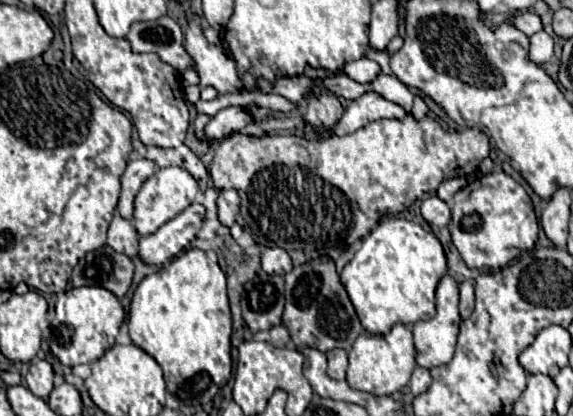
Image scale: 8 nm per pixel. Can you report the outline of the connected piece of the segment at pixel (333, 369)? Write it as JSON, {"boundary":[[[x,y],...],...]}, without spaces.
{"boundary":[[[336,348],[336,350],[330,350],[328,354],[328,370],[326,374],[334,380],[344,380],[346,378],[346,368],[348,368],[348,356],[344,350]]]}

